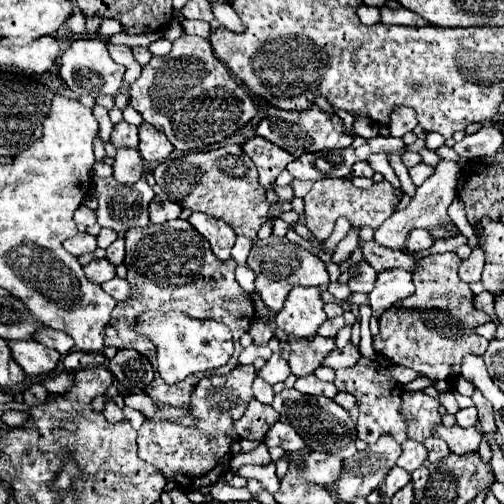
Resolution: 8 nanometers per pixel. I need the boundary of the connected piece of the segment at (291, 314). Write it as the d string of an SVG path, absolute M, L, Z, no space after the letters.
M292 288L284 308L274 318L276 326L288 334L308 338L314 336L318 326L326 320L322 310L322 292L320 288Z

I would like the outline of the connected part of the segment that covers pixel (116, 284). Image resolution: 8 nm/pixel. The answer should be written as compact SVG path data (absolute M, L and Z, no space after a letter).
M112 278L112 280L104 282L104 284L102 284L102 290L104 290L106 294L110 294L116 302L124 302L124 300L130 296L130 286L128 286L128 282L122 280L122 278Z

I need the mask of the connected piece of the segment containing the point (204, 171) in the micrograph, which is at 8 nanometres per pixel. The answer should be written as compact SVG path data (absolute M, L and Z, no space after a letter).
M226 144L210 152L194 152L178 158L168 158L154 168L154 178L172 202L192 212L204 212L212 218L222 218L232 226L236 236L254 240L260 226L264 224L266 190L258 182L256 166L238 144Z

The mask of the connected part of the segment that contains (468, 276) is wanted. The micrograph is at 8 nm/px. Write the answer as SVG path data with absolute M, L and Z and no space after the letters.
M480 248L472 250L472 254L460 264L460 280L464 280L466 284L472 282L480 282L484 270L484 252Z

